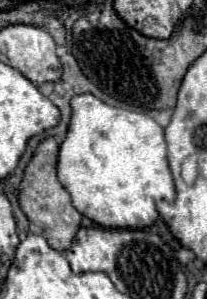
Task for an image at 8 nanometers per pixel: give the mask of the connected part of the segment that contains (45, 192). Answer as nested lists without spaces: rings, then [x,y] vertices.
[[[48,137],[44,139],[36,153],[32,155],[30,163],[26,165],[24,171],[24,179],[20,183],[20,209],[24,211],[24,215],[30,219],[30,223],[34,225],[34,229],[38,233],[42,233],[46,237],[46,241],[50,243],[50,247],[54,247],[56,251],[68,251],[78,229],[80,229],[80,221],[82,215],[72,207],[70,195],[68,191],[60,185],[58,177],[56,177],[56,165],[58,165],[58,151],[60,145],[56,143],[56,139]]]

